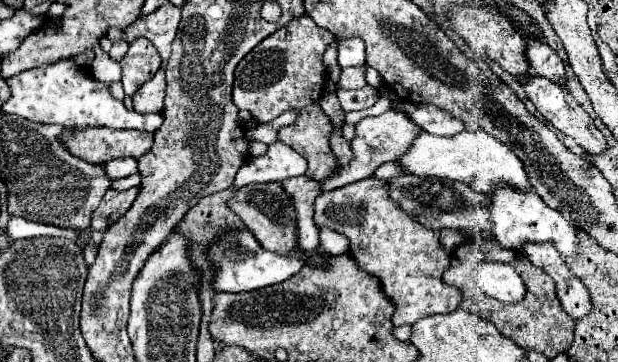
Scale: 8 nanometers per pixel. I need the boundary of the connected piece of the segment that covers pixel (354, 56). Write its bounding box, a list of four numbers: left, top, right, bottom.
[338,38,365,68]

